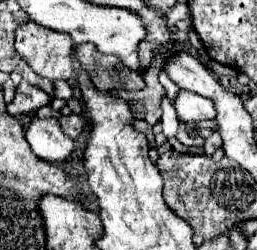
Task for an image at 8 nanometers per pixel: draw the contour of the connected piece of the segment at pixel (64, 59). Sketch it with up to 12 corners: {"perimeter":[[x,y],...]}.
{"perimeter":[[26,22],[16,52],[40,76],[72,76],[72,38]]}

